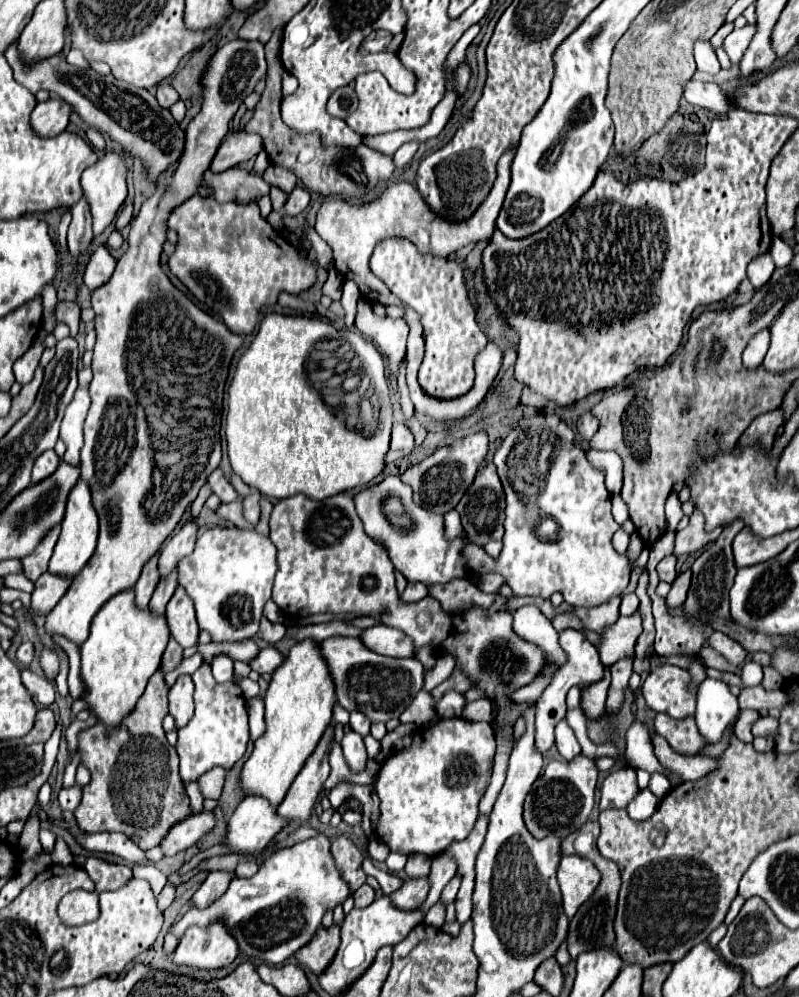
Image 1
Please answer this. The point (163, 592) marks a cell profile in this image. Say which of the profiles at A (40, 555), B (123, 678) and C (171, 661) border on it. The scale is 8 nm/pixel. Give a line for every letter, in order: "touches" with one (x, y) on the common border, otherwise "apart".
A: apart
B: touches (154, 613)
C: apart

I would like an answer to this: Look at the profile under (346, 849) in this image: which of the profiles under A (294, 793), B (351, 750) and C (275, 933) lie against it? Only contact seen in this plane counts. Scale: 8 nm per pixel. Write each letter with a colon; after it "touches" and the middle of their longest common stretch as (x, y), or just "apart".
A: apart
B: apart
C: touches (337, 869)

